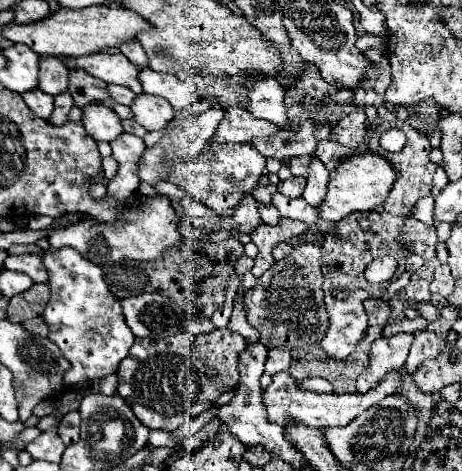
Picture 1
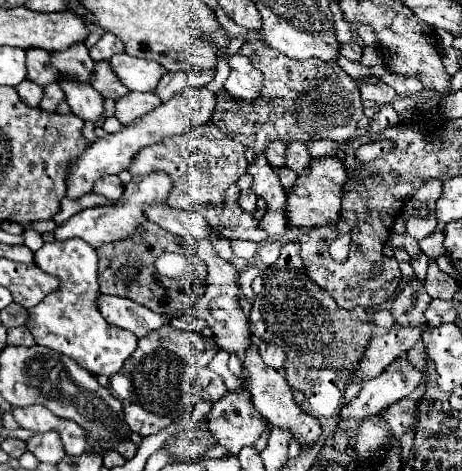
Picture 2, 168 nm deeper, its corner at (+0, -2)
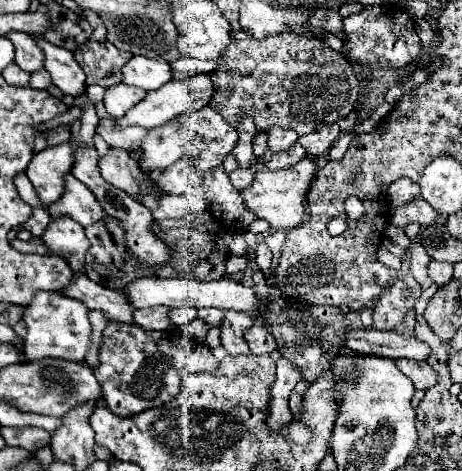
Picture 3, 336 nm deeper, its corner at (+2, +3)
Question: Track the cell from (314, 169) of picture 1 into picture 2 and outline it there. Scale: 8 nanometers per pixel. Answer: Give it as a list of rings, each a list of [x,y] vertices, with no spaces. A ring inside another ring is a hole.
[[[291,141],[285,151],[285,167],[293,169],[299,175],[307,175],[307,163],[311,161],[307,147],[299,141]]]

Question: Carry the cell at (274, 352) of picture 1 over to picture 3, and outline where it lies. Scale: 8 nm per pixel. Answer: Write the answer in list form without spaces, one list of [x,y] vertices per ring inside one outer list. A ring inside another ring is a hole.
[[[255,324],[245,332],[245,340],[255,356],[267,356],[275,350],[275,338],[267,332],[265,326]]]

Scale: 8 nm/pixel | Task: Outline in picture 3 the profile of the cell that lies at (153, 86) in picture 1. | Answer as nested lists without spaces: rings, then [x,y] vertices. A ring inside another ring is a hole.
[[[181,58],[175,64],[171,64],[171,68],[173,68],[173,80],[185,80],[197,74],[211,74],[217,68],[217,64],[197,58]]]

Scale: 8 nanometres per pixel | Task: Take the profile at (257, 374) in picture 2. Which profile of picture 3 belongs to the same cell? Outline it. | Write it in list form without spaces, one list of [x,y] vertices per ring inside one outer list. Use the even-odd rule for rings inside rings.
[[[227,310],[221,320],[221,344],[231,356],[251,356],[249,344],[243,334],[253,326],[253,318],[249,314],[241,314],[235,310]]]

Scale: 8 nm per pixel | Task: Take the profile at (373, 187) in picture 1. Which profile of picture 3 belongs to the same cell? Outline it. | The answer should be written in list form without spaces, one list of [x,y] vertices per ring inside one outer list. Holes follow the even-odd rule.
[[[303,158],[295,166],[279,172],[261,170],[255,174],[253,184],[243,192],[245,204],[251,212],[255,212],[259,218],[267,220],[277,230],[291,230],[301,224],[303,220],[303,206],[307,204],[307,196],[311,190],[311,184],[315,180],[317,162],[311,158]]]

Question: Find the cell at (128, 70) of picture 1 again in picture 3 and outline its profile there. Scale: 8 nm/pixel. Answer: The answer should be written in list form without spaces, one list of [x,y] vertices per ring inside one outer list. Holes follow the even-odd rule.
[[[133,56],[123,66],[123,82],[141,86],[145,90],[157,90],[171,80],[171,66],[165,60],[153,60],[145,56]]]

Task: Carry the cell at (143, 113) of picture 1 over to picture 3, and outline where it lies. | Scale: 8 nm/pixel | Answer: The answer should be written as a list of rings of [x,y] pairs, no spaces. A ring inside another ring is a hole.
[[[117,84],[113,88],[109,88],[105,92],[105,108],[107,112],[113,116],[113,118],[121,118],[125,116],[125,112],[129,108],[133,108],[135,104],[139,104],[143,98],[147,96],[147,90],[141,90],[141,88],[133,88],[133,86],[127,86],[127,84]]]

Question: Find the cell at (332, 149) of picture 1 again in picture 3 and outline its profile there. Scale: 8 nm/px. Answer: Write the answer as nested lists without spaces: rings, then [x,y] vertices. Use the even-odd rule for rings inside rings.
[[[329,124],[329,126],[321,126],[319,130],[299,138],[297,142],[307,150],[307,154],[311,156],[323,156],[331,150],[331,144],[337,140],[339,136],[339,126],[337,124]]]

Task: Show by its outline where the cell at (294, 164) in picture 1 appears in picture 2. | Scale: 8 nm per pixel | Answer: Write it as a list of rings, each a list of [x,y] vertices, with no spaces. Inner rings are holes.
[[[275,141],[275,143],[271,143],[267,149],[265,149],[265,157],[267,157],[267,161],[269,161],[269,165],[273,167],[273,169],[281,169],[283,167],[283,143],[279,143],[279,141]]]

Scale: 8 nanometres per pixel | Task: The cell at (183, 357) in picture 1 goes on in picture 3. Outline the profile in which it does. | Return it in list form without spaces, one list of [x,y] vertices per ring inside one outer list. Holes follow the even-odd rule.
[[[109,322],[109,326],[103,332],[105,344],[99,352],[99,366],[95,368],[97,380],[103,386],[103,398],[107,408],[113,414],[119,414],[121,418],[129,418],[133,414],[141,414],[149,408],[161,406],[161,390],[163,390],[163,372],[167,372],[167,390],[163,390],[163,404],[173,400],[183,386],[183,380],[189,374],[197,372],[215,372],[219,363],[215,360],[211,349],[203,343],[195,343],[193,340],[181,337],[179,334],[165,332],[165,338],[161,338],[161,332],[145,330],[141,326],[129,326],[129,324],[117,324]],[[169,340],[171,345],[169,344]],[[115,342],[115,346],[109,346]],[[167,366],[167,368],[165,368]],[[175,370],[178,375],[175,376]],[[181,382],[181,386],[179,386]]]

